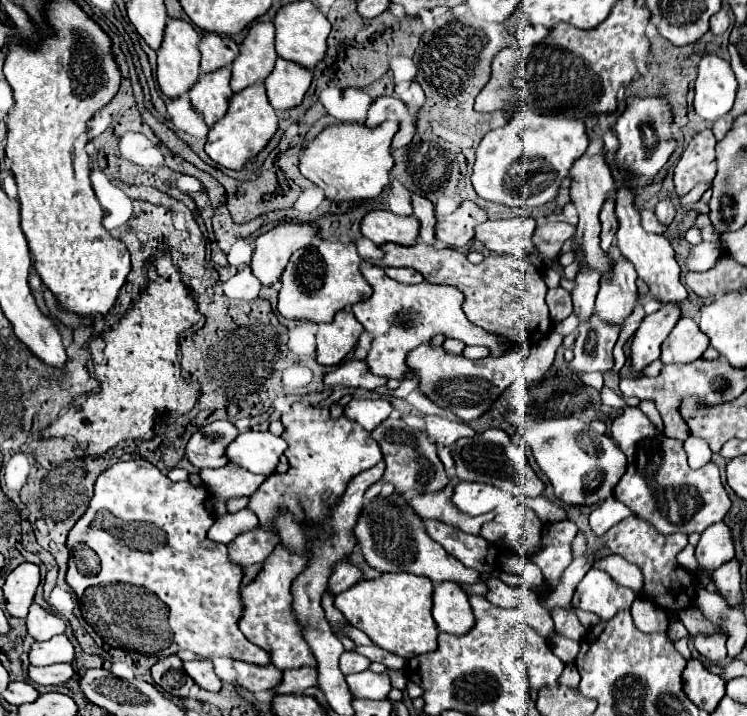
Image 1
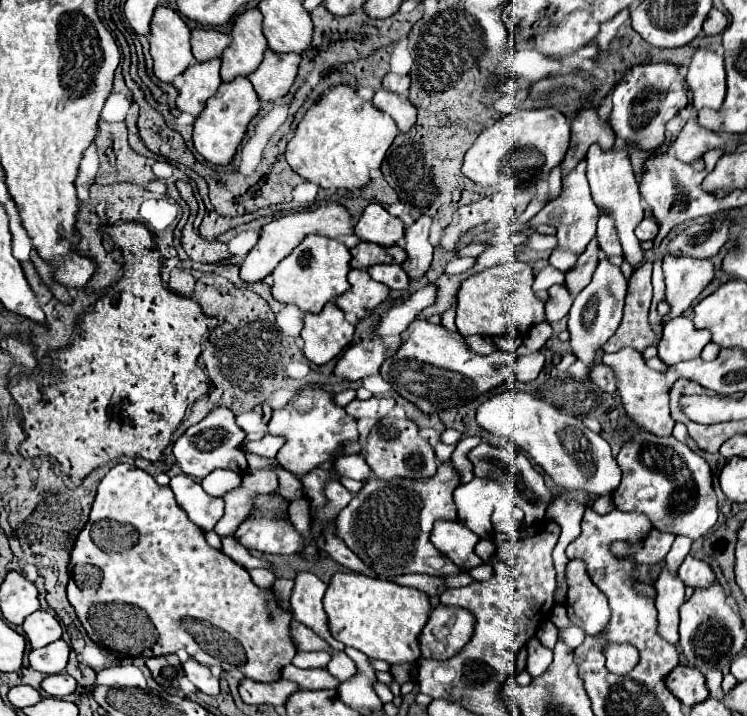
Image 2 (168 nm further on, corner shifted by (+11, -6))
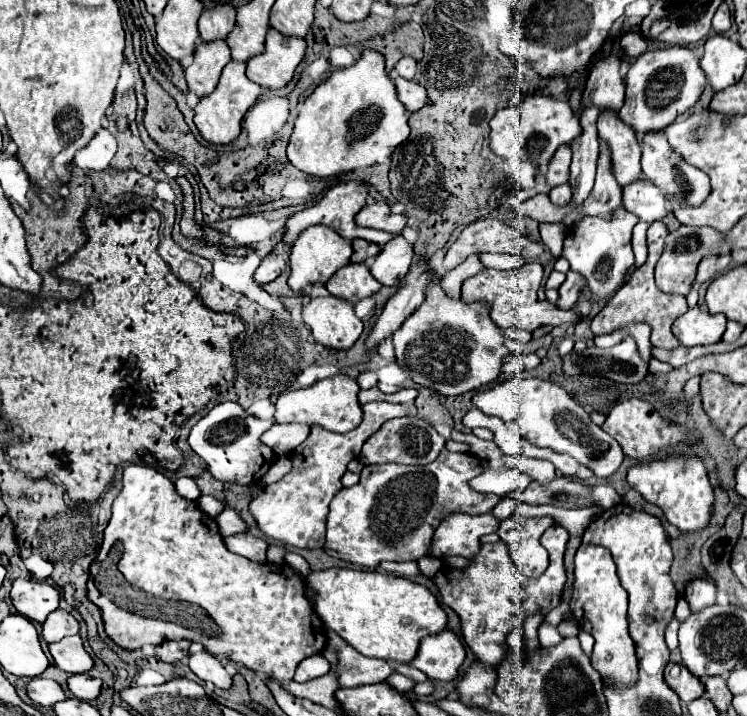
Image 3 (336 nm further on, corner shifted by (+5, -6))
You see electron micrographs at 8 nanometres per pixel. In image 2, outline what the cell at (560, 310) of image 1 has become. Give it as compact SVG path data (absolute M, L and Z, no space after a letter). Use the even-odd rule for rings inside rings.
M552 285L548 289L548 301L546 301L546 321L554 323L560 321L572 307L572 295L568 291L562 291L562 285Z

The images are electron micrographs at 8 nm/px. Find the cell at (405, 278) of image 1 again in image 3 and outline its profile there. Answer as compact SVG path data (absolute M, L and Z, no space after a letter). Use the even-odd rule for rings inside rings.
M398 235L382 247L374 261L370 261L370 273L386 287L400 287L412 265L412 257L412 245L408 245L404 237Z

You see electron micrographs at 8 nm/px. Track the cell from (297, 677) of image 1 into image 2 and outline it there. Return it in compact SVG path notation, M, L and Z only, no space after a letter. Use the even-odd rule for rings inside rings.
M286 665L282 671L284 679L298 683L302 689L332 689L338 687L340 681L328 673L328 669L298 669L294 665Z

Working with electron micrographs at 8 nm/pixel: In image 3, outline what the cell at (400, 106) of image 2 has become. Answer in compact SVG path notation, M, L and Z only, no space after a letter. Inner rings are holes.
M394 75L394 87L398 93L398 99L404 103L404 107L410 113L416 113L426 103L426 89L418 85L416 81L406 81L398 75Z

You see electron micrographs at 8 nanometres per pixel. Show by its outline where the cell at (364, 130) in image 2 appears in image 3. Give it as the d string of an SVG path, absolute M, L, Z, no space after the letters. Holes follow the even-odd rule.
M364 51L362 57L352 67L334 71L302 103L298 119L294 123L294 133L288 143L288 159L300 171L326 179L338 173L348 173L378 165L380 161L388 159L400 143L408 139L408 133L410 133L408 111L396 97L394 85L384 69L384 57L376 51Z

